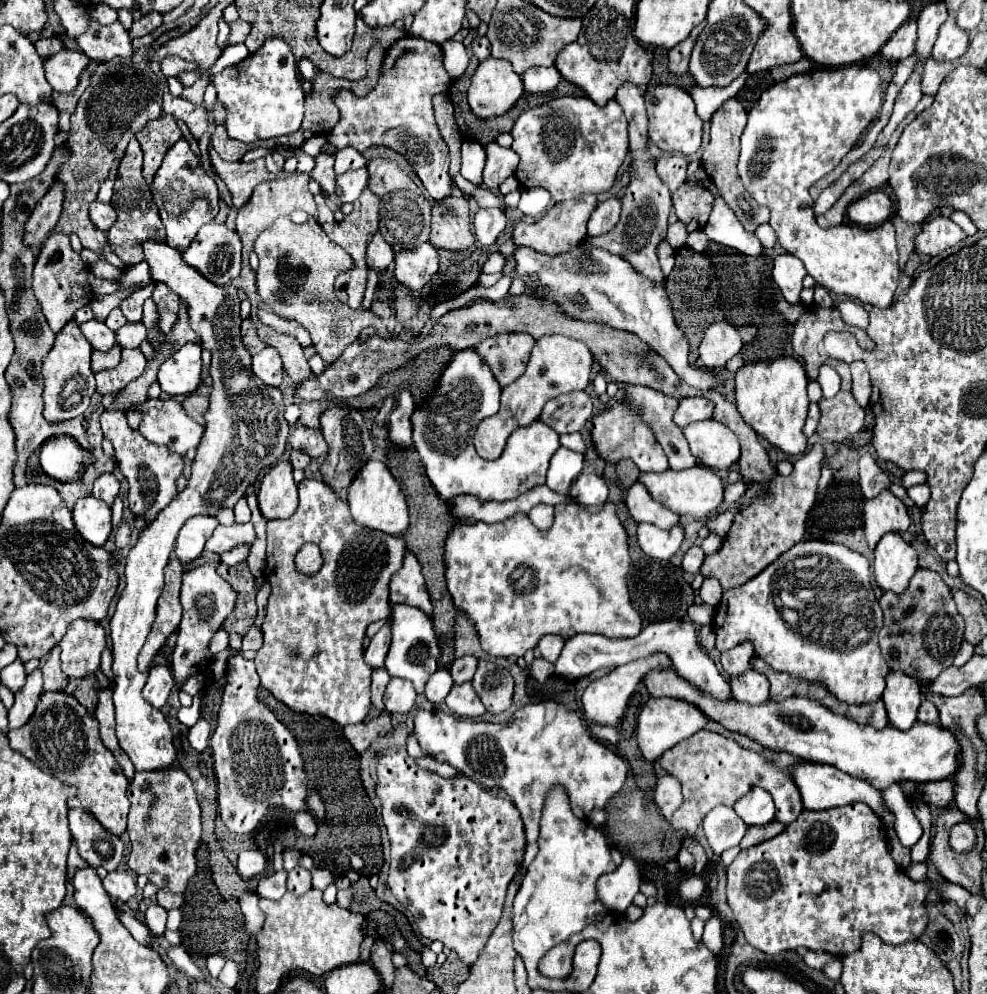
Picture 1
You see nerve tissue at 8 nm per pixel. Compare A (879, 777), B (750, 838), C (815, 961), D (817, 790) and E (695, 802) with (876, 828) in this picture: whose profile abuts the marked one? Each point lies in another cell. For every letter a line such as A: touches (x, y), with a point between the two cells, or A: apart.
A: apart
B: touches (765, 840)
C: touches (823, 951)
D: touches (847, 804)
E: touches (795, 818)

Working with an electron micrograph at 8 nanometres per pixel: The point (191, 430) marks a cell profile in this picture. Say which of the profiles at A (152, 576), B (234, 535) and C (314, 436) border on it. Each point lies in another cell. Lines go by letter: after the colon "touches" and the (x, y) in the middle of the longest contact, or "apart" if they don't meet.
A: touches (201, 436)
B: apart
C: apart

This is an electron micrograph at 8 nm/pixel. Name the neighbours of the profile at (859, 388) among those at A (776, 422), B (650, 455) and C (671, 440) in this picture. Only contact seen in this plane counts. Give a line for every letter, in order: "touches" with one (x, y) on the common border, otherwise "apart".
A: apart
B: apart
C: apart

